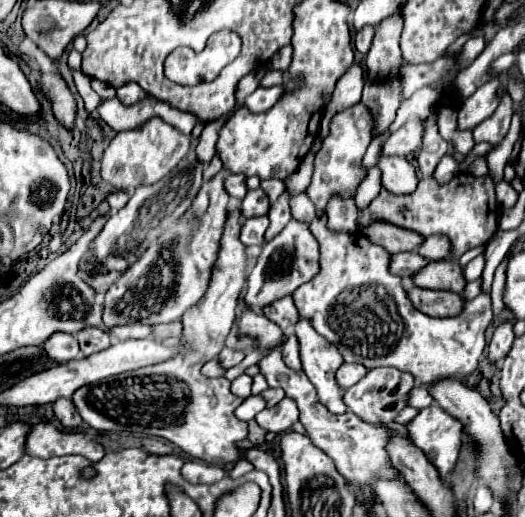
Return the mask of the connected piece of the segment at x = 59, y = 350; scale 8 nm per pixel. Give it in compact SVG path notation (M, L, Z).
M56 332L48 338L48 342L44 344L46 348L46 354L48 358L52 358L54 362L68 362L68 360L74 360L78 358L80 354L80 348L78 348L78 340L72 336L72 334L62 334L62 332Z

